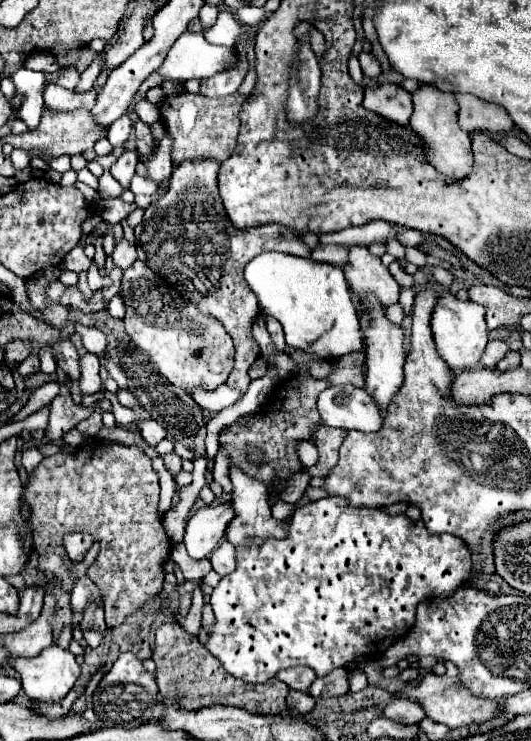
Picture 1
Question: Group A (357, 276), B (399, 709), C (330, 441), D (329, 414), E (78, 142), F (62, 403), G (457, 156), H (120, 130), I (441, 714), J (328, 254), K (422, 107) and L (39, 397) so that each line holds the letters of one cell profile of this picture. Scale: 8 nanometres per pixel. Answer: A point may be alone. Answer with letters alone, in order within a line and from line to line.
A
B
C
D
E
F
G K
H
I
J
L

